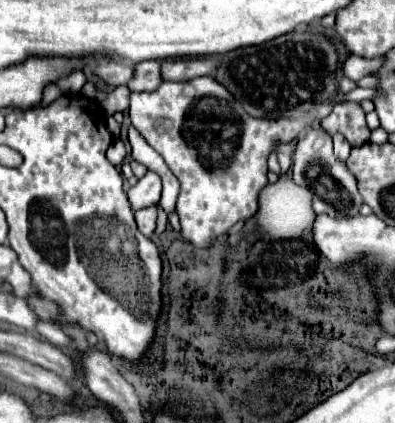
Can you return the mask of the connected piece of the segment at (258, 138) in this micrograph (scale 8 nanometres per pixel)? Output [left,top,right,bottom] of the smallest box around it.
[130,76,310,248]

